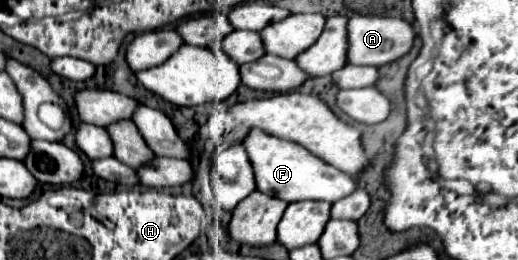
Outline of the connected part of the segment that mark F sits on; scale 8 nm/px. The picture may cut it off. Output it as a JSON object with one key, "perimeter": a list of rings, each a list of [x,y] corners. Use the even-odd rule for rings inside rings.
{"perimeter":[[[250,130],[250,134],[244,140],[244,148],[254,168],[256,190],[268,196],[276,196],[286,202],[322,200],[332,204],[356,190],[356,184],[350,174],[326,164],[324,160],[320,160],[296,142],[274,138],[262,130]]]}

